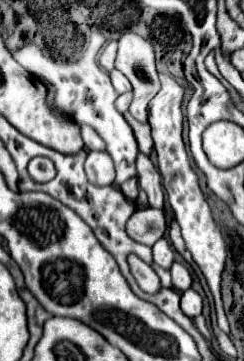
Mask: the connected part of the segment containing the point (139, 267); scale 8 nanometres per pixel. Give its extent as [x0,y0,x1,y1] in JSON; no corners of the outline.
[129,256,161,294]

